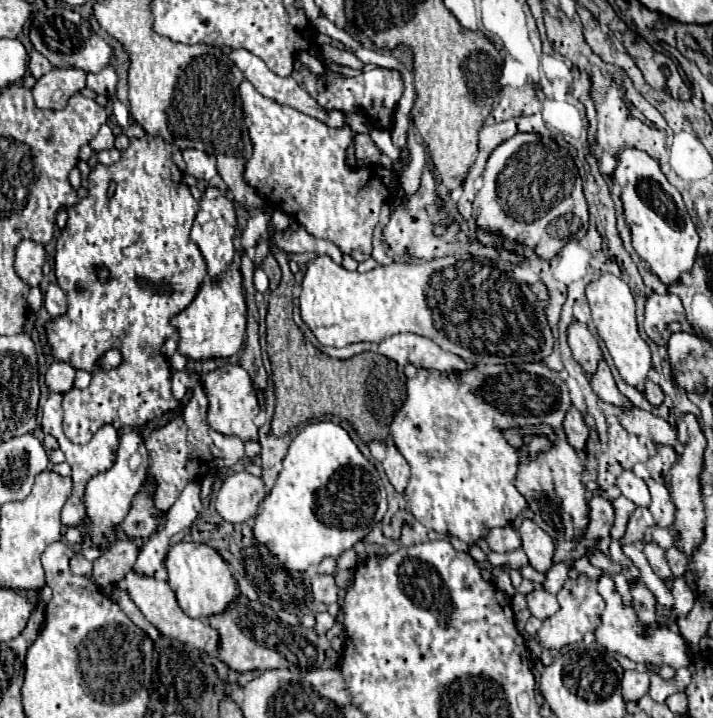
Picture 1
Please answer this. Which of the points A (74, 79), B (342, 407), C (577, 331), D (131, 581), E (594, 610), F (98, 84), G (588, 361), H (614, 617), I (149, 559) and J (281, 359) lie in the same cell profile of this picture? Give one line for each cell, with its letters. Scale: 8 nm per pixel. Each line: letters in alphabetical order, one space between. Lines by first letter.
A
B J
C G
D
E
F
H
I

